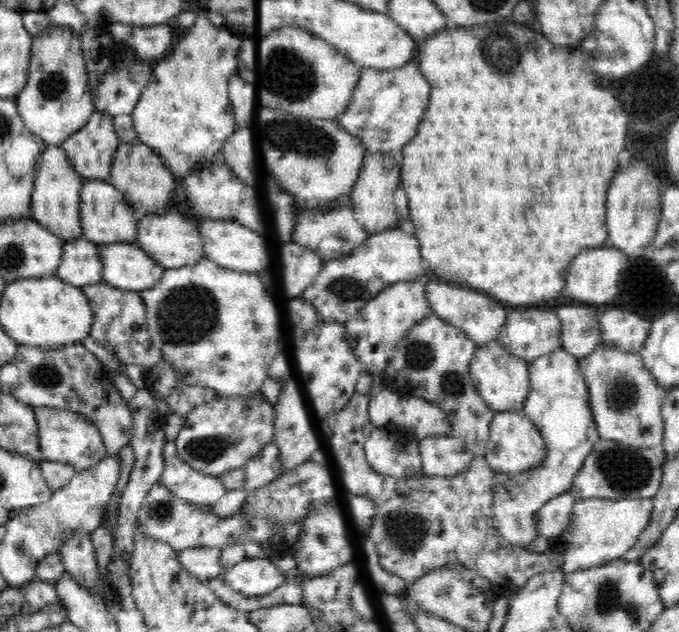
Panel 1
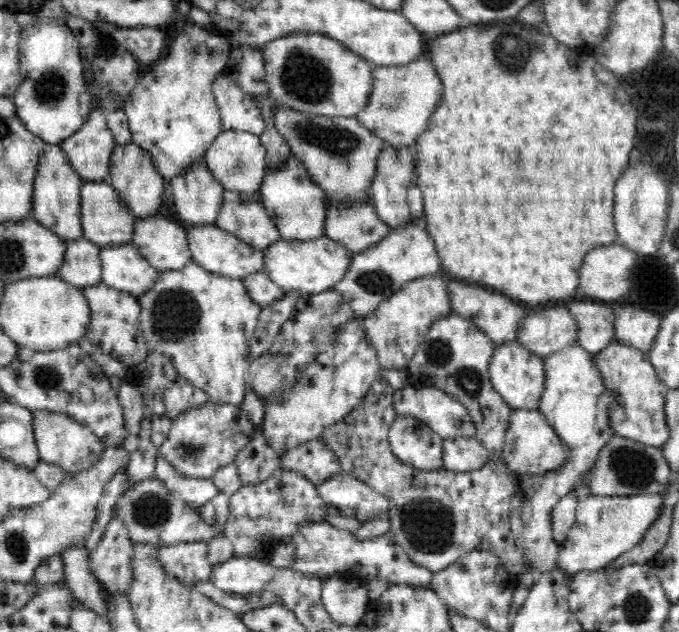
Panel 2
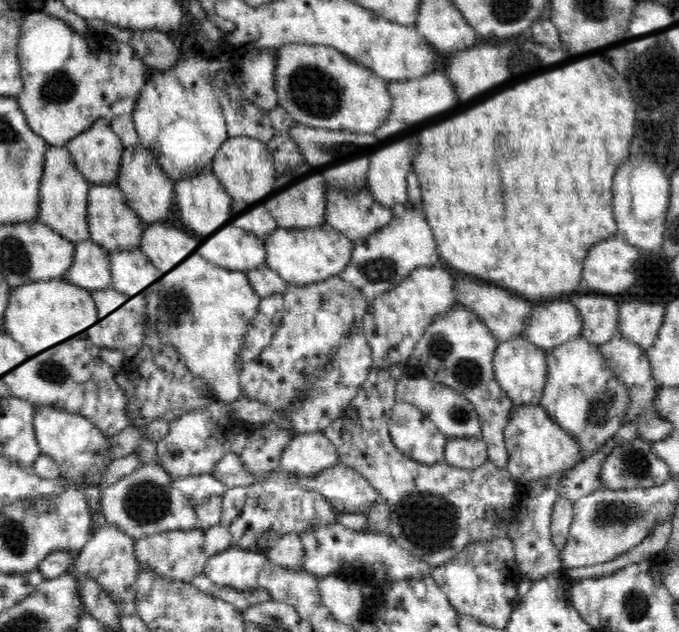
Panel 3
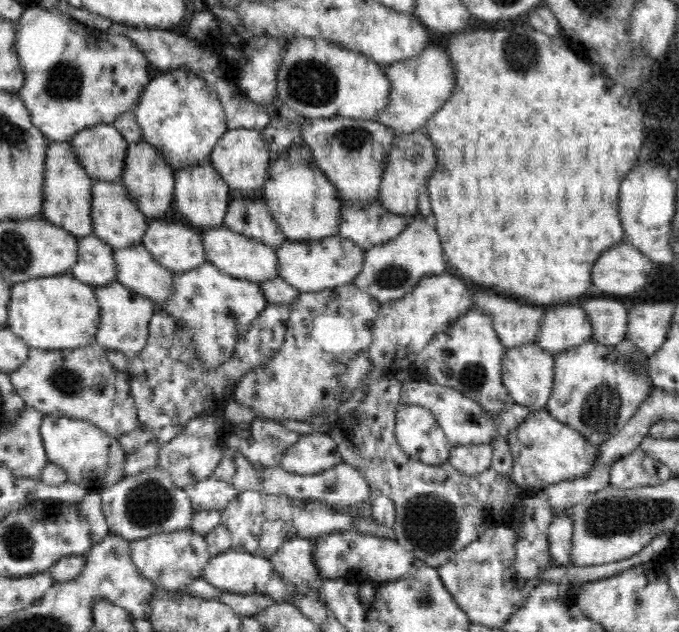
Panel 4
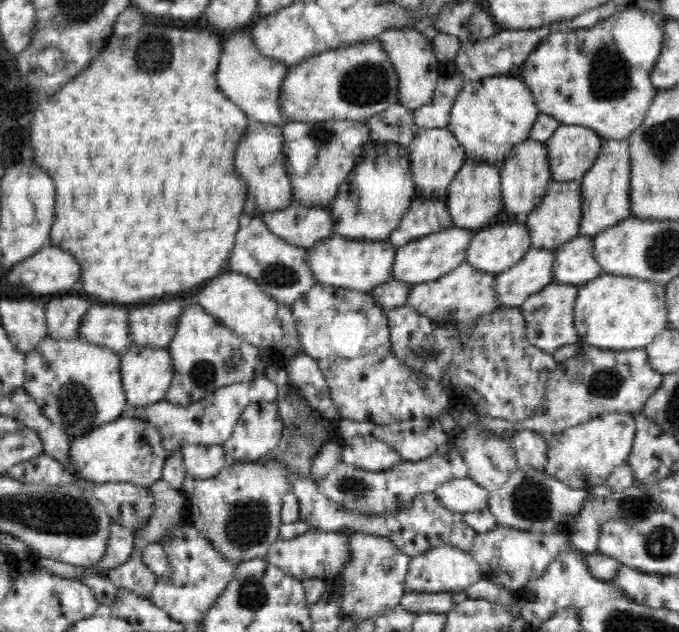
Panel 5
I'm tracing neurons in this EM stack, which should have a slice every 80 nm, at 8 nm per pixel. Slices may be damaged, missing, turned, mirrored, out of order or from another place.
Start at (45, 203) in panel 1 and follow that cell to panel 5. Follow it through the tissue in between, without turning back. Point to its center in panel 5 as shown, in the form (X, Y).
(604, 189)

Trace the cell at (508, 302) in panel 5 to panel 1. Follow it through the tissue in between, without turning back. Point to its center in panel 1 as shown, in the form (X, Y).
(125, 265)

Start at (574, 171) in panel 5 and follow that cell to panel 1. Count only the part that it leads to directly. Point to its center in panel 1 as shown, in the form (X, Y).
(92, 148)

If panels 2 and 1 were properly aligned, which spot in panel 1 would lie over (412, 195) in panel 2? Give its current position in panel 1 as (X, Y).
(402, 197)

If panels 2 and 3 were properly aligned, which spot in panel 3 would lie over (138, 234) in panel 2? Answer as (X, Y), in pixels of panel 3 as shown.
(141, 239)

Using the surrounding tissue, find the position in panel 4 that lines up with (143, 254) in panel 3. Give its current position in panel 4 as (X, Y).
(140, 249)

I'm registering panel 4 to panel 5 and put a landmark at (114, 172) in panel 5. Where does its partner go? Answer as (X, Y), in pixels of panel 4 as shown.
(564, 172)

